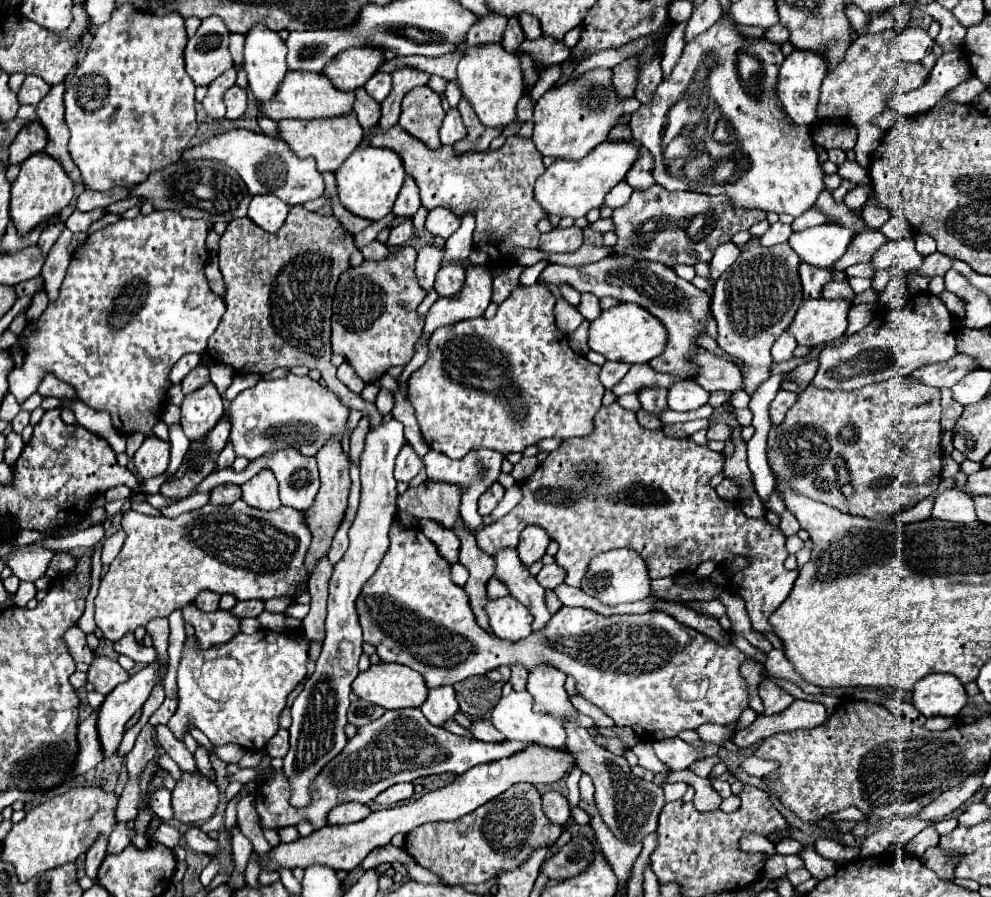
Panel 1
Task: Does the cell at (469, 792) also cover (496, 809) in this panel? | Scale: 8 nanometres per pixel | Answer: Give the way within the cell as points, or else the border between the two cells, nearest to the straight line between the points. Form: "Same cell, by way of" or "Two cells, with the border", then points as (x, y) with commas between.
Two cells, with the border (442, 821), (455, 821), (464, 815), (472, 813), (478, 807), (489, 803), (494, 797), (498, 797), (498, 795), (507, 791), (511, 786), (526, 783)

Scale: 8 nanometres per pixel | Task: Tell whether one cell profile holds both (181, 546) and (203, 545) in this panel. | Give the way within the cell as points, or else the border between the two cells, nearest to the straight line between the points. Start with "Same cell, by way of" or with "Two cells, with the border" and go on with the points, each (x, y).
Same cell, by way of (192, 544)

